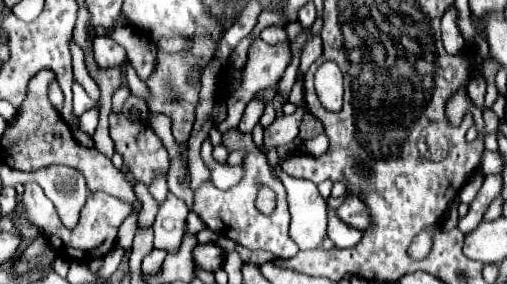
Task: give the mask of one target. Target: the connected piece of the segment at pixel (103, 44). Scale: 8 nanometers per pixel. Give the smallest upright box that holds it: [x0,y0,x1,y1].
[94,36,126,68]

